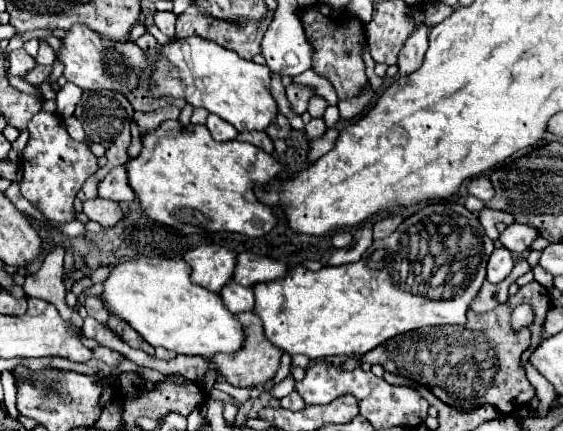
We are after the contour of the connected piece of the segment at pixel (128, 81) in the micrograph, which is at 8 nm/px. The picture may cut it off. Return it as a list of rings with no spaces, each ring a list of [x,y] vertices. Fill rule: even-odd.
[[[74,25],[68,35],[62,39],[64,49],[60,51],[60,59],[64,61],[64,77],[78,85],[80,89],[90,89],[90,91],[122,91],[122,93],[132,93],[140,73],[150,67],[150,61],[146,53],[134,43],[134,41],[112,41],[100,37],[96,31],[84,27],[84,25]]]

